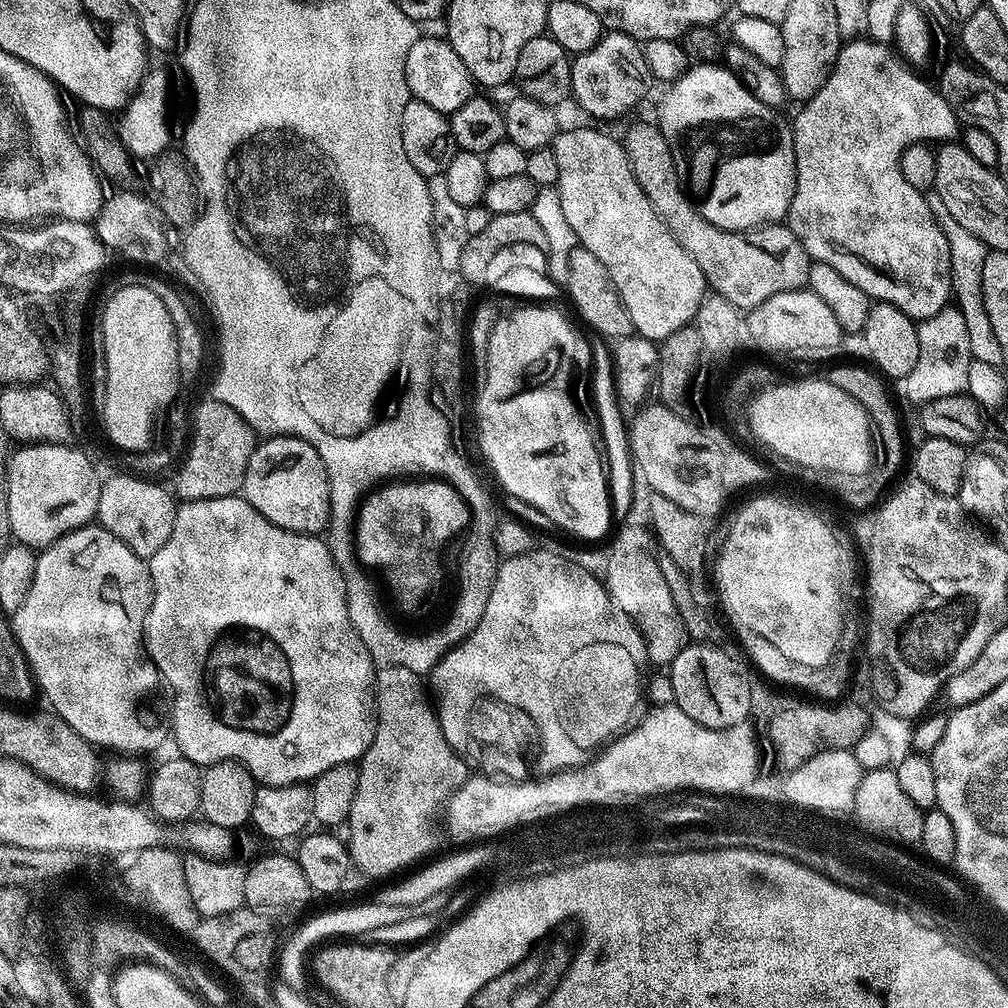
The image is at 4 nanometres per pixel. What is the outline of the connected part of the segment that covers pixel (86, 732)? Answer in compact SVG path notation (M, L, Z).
M85 526L67 532L60 540L53 542L49 548L43 549L36 557L34 582L30 586L30 594L26 594L26 602L11 617L10 625L15 632L16 640L24 651L25 658L31 668L31 675L38 685L39 691L48 695L51 711L61 716L70 727L89 744L97 749L114 748L130 752L148 752L156 740L156 728L148 724L148 704L144 696L148 696L156 687L161 687L162 677L156 671L156 663L149 658L144 647L144 619L152 605L152 579L148 573L145 557L134 554L126 542L114 538L105 528L99 526Z

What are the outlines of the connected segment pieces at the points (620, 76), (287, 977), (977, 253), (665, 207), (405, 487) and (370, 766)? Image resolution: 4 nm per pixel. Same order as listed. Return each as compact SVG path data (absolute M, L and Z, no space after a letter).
M609 31L590 50L579 53L572 60L572 90L570 96L581 104L584 110L588 111L595 120L612 120L615 116L624 116L644 95L648 92L650 77L644 49L641 41L630 38L625 32Z
M452 888L441 890L435 894L430 894L429 897L416 904L408 904L406 906L384 906L383 903L378 903L375 900L369 900L364 904L356 904L354 906L346 906L336 910L324 912L308 922L304 923L286 942L281 945L276 958L276 972L279 981L293 989L295 992L305 991L306 978L308 974L306 966L302 964L302 956L314 945L319 945L324 941L333 938L358 938L370 930L382 928L396 922L403 922L409 918L418 918L418 916L439 915L443 913L443 909L451 902L454 894Z
M934 188L928 189L924 193L924 201L930 209L930 214L934 215L935 221L938 222L939 229L944 233L946 242L950 247L951 292L955 307L958 308L962 318L965 319L972 359L1001 367L1002 348L997 339L994 338L994 330L990 324L990 318L986 315L985 302L982 298L982 267L989 251L980 239L970 233L970 230L963 229L955 221L950 210L944 205L943 199L939 197Z
M655 123L634 125L622 143L638 186L642 186L654 210L662 217L670 234L674 234L682 250L698 262L705 285L715 295L726 298L726 302L735 308L751 310L766 302L766 298L774 298L774 294L808 288L813 261L802 242L798 242L796 235L783 223L766 224L743 233L722 230L714 226L714 222L706 222L706 218L702 218L680 182L674 154Z
M408 478L403 482L388 482L365 495L355 513L356 555L365 569L377 568L384 575L393 598L402 607L420 608L439 590L444 580L444 547L460 531L463 533L469 524L470 505L448 481L439 478Z
M386 666L376 669L376 729L370 746L358 761L358 790L346 821L346 847L351 863L368 876L392 876L395 872L411 869L415 860L423 861L436 844L432 833L432 819L436 811L453 792L469 779L470 768L442 734L437 709L428 701L421 673L406 670L406 666Z

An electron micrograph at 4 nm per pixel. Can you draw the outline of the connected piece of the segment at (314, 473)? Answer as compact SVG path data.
M270 436L257 443L246 466L242 495L262 518L303 536L320 536L332 513L328 471L318 450L293 436Z

